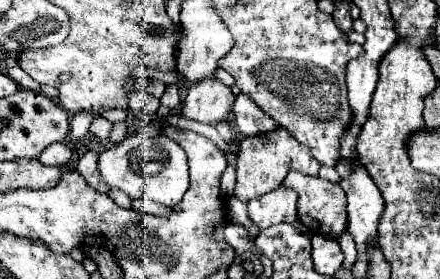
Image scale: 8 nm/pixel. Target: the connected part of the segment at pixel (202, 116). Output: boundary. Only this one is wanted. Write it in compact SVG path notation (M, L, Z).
M221 81L195 83L183 101L181 115L201 123L221 123L229 117L235 95Z

